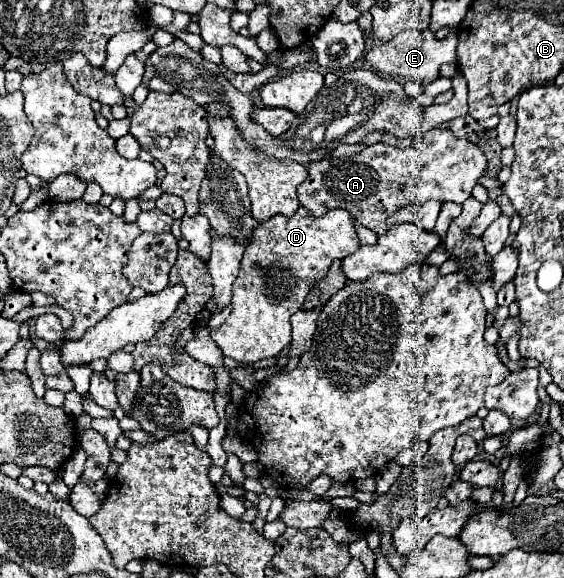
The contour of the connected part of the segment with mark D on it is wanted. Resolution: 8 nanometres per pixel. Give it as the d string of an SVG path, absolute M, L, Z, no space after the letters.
M299 207L293 217L279 215L259 223L253 231L251 243L245 247L241 269L233 283L231 315L219 329L211 331L211 339L217 343L223 355L243 363L255 363L267 357L275 357L283 347L287 347L287 343L291 343L291 315L301 309L311 287L327 275L335 259L345 259L357 249L359 239L355 231L355 217L343 209L331 209L323 217L313 217L303 207Z

